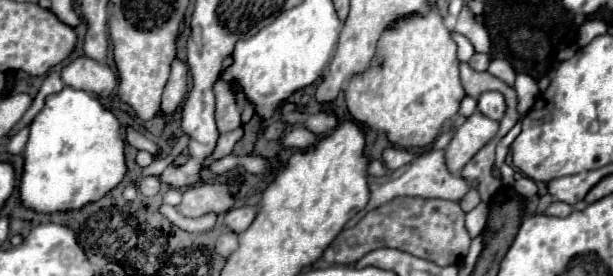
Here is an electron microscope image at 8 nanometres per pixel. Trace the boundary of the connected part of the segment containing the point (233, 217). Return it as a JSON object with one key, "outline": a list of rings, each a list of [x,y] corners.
{"outline":[[[242,206],[242,208],[232,208],[224,214],[224,226],[226,230],[232,230],[236,234],[248,230],[252,220],[256,218],[256,208],[252,206]]]}

